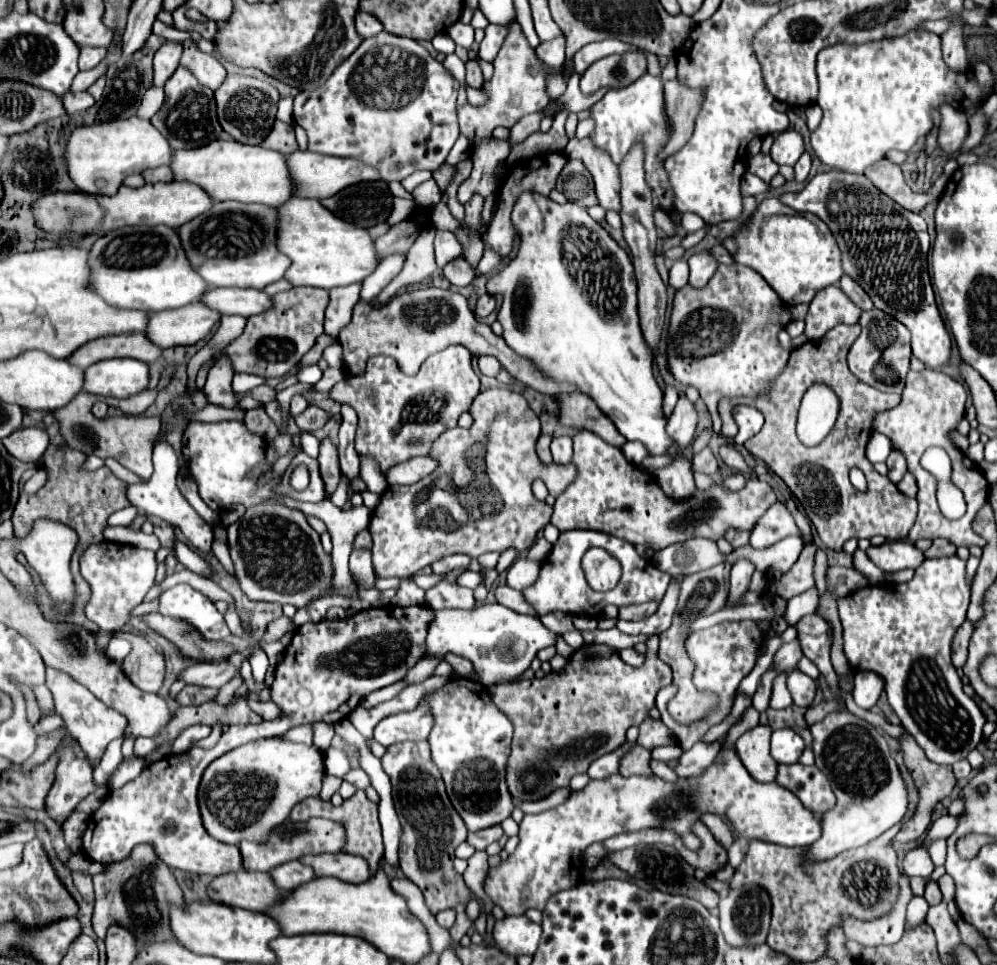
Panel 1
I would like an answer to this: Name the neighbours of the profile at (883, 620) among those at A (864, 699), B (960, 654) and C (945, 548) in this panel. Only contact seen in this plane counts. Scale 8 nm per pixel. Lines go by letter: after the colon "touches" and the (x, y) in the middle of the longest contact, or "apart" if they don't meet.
A: touches (877, 674)
B: touches (951, 647)
C: touches (940, 557)

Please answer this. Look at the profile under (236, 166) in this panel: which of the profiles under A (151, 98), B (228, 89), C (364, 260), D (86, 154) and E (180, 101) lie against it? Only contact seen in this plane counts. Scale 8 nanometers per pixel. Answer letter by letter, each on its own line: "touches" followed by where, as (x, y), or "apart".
A: apart
B: touches (244, 143)
C: touches (285, 202)
D: touches (171, 156)
E: touches (196, 147)

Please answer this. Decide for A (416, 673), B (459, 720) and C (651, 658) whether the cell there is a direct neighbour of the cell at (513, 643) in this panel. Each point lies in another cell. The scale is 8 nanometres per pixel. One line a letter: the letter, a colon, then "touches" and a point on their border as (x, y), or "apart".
A: touches (432, 657)
B: touches (482, 683)
C: touches (498, 683)

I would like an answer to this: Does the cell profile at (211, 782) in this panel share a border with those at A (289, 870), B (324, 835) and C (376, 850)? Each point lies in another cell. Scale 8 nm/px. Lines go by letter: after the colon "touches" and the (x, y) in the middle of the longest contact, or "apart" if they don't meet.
A: apart
B: touches (267, 837)
C: touches (301, 801)

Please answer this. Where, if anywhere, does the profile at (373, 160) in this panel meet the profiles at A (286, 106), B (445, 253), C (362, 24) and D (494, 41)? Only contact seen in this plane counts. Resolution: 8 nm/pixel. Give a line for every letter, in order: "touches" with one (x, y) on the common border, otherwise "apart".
A: touches (292, 109)
B: apart
C: touches (372, 36)
D: apart

